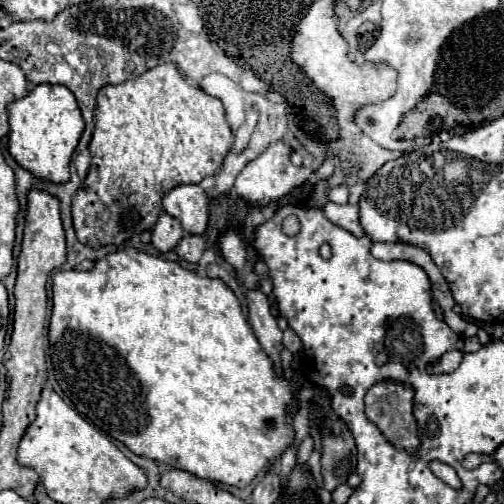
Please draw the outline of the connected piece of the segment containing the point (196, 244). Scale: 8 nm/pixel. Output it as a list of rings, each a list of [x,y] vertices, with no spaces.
[[[187,234],[185,238],[181,238],[181,242],[177,244],[175,250],[177,250],[179,258],[183,258],[183,260],[187,260],[191,264],[197,264],[201,254],[203,254],[203,250],[205,250],[205,238]]]

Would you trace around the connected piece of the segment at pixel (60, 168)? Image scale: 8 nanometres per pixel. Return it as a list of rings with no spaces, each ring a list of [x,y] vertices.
[[[59,84],[35,86],[25,98],[11,102],[7,112],[11,126],[9,152],[15,162],[39,180],[53,184],[69,182],[69,162],[85,128],[81,110],[71,90]]]

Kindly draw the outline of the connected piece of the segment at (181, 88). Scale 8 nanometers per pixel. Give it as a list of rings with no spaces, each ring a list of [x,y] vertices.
[[[161,64],[155,66],[151,70],[147,70],[145,74],[121,82],[121,84],[107,84],[99,90],[97,94],[97,106],[95,106],[95,128],[93,128],[93,136],[89,142],[89,152],[91,152],[91,166],[87,172],[87,178],[83,182],[83,186],[77,190],[77,194],[73,196],[73,228],[75,234],[79,238],[81,244],[91,246],[91,248],[101,248],[101,246],[121,246],[125,242],[129,242],[133,238],[135,232],[145,232],[151,230],[157,222],[157,216],[161,212],[161,200],[165,198],[165,194],[169,194],[175,186],[179,184],[197,184],[201,182],[205,176],[211,176],[219,170],[225,154],[229,152],[233,144],[233,130],[229,128],[227,120],[225,120],[225,108],[221,104],[221,100],[205,94],[201,88],[189,84],[181,74],[177,74],[177,66],[175,64]]]

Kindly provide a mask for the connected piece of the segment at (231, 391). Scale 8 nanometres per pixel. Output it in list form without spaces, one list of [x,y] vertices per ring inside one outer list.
[[[125,248],[121,252],[107,254],[103,260],[97,260],[95,268],[89,272],[59,270],[53,276],[53,314],[49,324],[49,344],[55,378],[73,402],[75,410],[107,436],[123,442],[137,456],[163,462],[171,468],[185,470],[209,482],[245,488],[253,482],[259,472],[269,468],[291,444],[295,444],[293,414],[297,412],[297,402],[293,394],[293,382],[285,374],[273,370],[273,360],[265,354],[259,340],[255,338],[235,294],[221,280],[199,276],[191,270],[181,268],[177,262],[161,260],[157,256]]]

